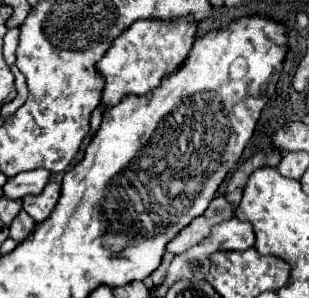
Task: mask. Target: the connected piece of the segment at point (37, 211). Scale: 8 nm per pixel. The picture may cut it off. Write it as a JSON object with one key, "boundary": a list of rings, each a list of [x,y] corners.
{"boundary":[[[51,181],[47,183],[47,187],[43,189],[43,193],[39,195],[27,195],[23,197],[23,209],[37,221],[45,221],[49,217],[49,213],[53,211],[53,207],[57,205],[57,199],[59,199],[59,191],[61,191],[61,185]]]}

